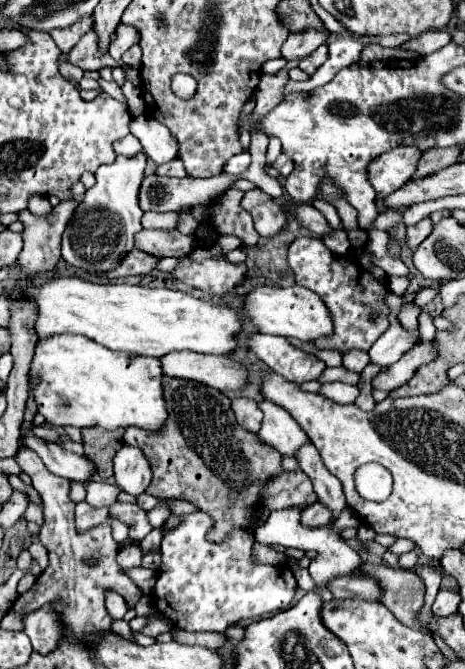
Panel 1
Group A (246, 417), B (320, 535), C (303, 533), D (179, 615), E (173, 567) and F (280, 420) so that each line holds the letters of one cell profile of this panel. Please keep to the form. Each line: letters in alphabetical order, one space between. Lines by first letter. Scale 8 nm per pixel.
A
B C
D E
F

